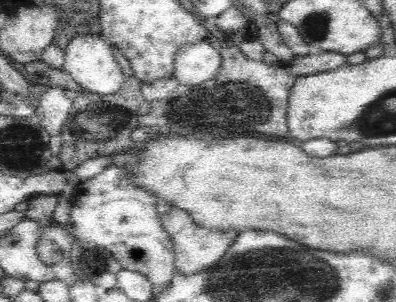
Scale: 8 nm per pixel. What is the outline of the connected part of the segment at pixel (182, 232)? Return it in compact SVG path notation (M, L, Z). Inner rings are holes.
M172 206L168 212L161 214L162 226L168 232L172 239L173 249L175 252L174 266L176 272L189 275L199 270L207 269L212 266L219 258L222 258L224 252L230 248L230 244L236 238L236 230L228 228L228 230L212 230L212 228L198 226L186 210L180 210L176 206Z

